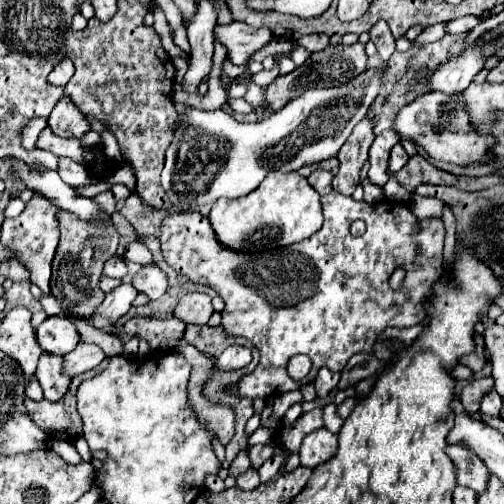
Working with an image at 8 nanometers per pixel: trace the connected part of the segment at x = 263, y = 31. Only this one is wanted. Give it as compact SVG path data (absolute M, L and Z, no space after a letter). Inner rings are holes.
M230 22L230 24L216 24L214 36L222 42L228 50L230 62L240 66L248 60L252 52L266 46L272 40L272 32L268 28L252 28L244 22Z

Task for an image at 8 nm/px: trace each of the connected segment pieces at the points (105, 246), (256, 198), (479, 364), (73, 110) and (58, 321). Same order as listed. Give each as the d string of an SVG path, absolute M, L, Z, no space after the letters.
M64 210L58 211L60 232L60 248L56 250L52 262L52 280L50 290L52 296L62 304L62 310L74 314L80 320L92 320L96 308L104 300L104 292L100 290L102 266L108 258L112 258L118 250L120 234L112 226L92 228L90 222L80 220L78 216Z
M270 172L248 196L238 200L220 198L208 218L212 220L212 228L220 242L228 244L228 248L252 252L288 246L312 236L322 226L322 204L320 194L316 194L308 180L298 172Z
M476 334L476 352L464 356L462 364L472 368L474 372L480 372L488 364L488 358L484 356L484 336L482 334Z
M62 96L58 100L48 118L48 126L52 126L52 132L62 138L80 138L90 128L86 116L76 108L70 96Z
M48 316L38 328L36 336L40 340L42 350L64 356L72 352L80 344L80 332L72 318L64 316Z

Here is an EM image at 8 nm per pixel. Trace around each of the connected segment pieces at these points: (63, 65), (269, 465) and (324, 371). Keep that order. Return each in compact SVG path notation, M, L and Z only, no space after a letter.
M62 58L62 60L54 66L54 70L50 72L48 82L50 82L50 84L56 84L56 86L66 86L66 82L72 78L72 74L74 74L74 64L72 64L68 58Z
M290 452L282 455L274 455L269 460L267 460L258 470L260 482L268 483L270 480L277 475L278 469L284 462L286 458L288 458Z
M326 367L320 368L318 376L316 376L316 380L314 380L316 398L326 398L328 392L330 392L332 388L336 388L338 380L340 380L340 374L338 374L338 372L330 372Z

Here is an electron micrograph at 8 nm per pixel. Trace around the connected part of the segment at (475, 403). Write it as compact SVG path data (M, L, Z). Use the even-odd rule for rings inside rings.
M484 376L484 378L480 378L480 380L470 382L470 384L462 390L462 394L460 394L462 406L464 406L468 412L476 412L476 408L478 408L480 402L482 402L482 398L484 398L490 390L494 390L494 378L492 378L492 376Z

